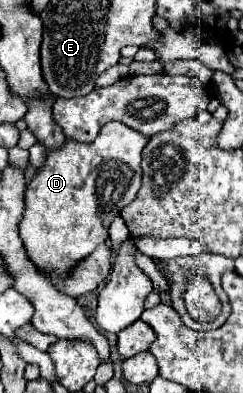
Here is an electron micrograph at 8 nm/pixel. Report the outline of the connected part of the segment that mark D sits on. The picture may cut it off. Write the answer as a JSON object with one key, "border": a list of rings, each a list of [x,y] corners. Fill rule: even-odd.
{"border":[[[108,122],[92,144],[82,144],[68,138],[60,148],[50,148],[46,152],[44,166],[36,170],[34,178],[26,186],[26,210],[20,224],[20,238],[28,252],[28,258],[38,268],[54,268],[60,274],[66,274],[78,260],[94,252],[96,246],[104,244],[108,238],[110,222],[128,206],[140,188],[140,154],[148,138],[138,130],[124,126],[122,122]]]}

